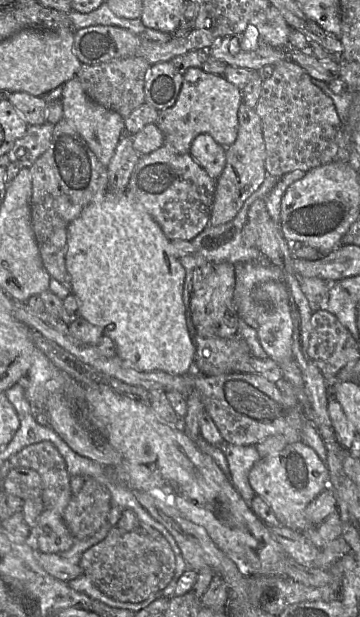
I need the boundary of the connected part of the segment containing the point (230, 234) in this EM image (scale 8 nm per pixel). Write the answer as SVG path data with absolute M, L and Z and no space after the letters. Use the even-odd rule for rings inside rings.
M267 175L264 182L260 188L255 191L245 202L242 208L239 210L237 215L230 222L219 226L208 225L200 234L198 234L191 242L195 247L195 251L191 255L184 256L180 258L180 263L186 270L184 288L183 288L183 302L186 307L186 315L189 313L190 300L192 294L192 283L194 271L205 264L206 262L211 262L214 265L230 262L232 264L240 262L252 262L260 261L264 259L265 256L256 247L247 247L242 241L242 229L248 222L248 210L254 201L258 199L265 200L268 194L277 184L280 177L275 177L273 175Z

